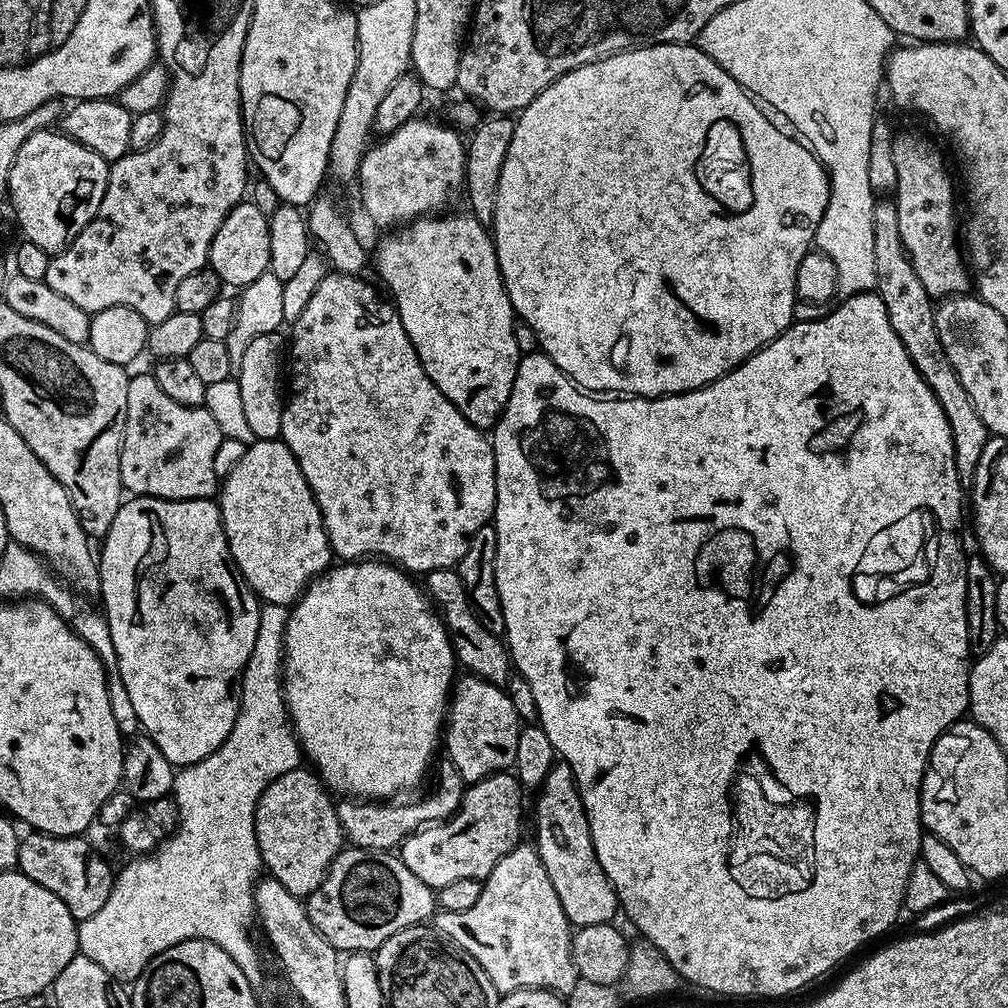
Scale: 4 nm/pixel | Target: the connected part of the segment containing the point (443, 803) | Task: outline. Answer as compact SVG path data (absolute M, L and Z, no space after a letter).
M444 758L439 764L440 773L436 776L436 785L425 800L416 800L413 804L396 804L400 802L361 802L356 798L341 799L342 802L336 804L336 813L344 831L345 841L353 848L387 852L399 849L406 837L419 832L429 822L447 820L460 807L460 799L464 796L466 785L452 760Z

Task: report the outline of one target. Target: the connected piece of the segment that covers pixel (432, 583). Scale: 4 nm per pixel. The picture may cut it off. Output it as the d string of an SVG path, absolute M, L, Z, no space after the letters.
M455 567L439 568L427 573L426 580L428 580L426 591L433 605L442 613L444 627L447 628L448 636L452 640L452 649L459 667L471 675L481 676L491 684L507 685L514 675L514 665L512 657L508 655L508 645L501 637L490 634L490 630L482 626L482 622L478 622L459 571Z

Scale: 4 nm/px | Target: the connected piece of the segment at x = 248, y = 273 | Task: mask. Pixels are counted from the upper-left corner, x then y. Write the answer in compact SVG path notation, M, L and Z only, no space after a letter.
M241 202L236 204L218 226L218 234L214 234L214 242L210 246L207 267L218 274L225 285L233 284L236 290L247 287L262 273L268 271L270 262L270 230L268 216L256 204Z

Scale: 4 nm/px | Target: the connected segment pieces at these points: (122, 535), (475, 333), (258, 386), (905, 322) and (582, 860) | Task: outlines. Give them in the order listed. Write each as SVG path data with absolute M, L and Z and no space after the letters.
M137 496L123 501L114 514L114 522L110 522L110 530L102 537L104 549L99 549L100 595L104 600L102 615L110 626L110 638L114 638L114 654L116 669L120 671L122 686L126 686L126 694L130 694L130 703L134 706L137 725L143 735L151 738L154 746L166 754L166 758L174 766L188 764L195 766L202 762L230 734L234 726L234 718L240 709L240 690L237 687L240 676L244 673L246 662L250 658L250 650L254 650L254 638L258 638L258 618L261 601L250 585L240 576L240 571L232 563L232 555L226 542L226 534L222 526L220 505L215 499L207 500L160 500L157 496Z
M467 210L456 212L453 216L444 216L448 214L434 214L419 217L411 222L405 223L403 226L397 227L395 230L389 231L388 236L376 248L376 256L374 252L374 264L376 260L376 268L380 271L380 276L384 279L383 287L392 291L391 299L396 305L396 313L402 318L402 326L406 330L406 334L410 338L410 342L414 346L414 350L418 354L418 358L422 362L422 366L426 370L426 374L430 378L430 382L434 382L434 386L438 386L438 390L442 390L442 394L446 394L446 398L450 402L454 402L454 406L464 417L470 421L474 427L481 430L488 430L495 425L504 413L506 402L510 398L510 390L514 386L514 378L518 370L518 362L522 353L518 350L518 342L514 342L514 326L518 323L517 317L512 310L512 303L506 294L506 286L502 282L502 274L498 266L498 258L496 257L496 246L490 235L489 229L485 225L478 222L478 218L473 216Z
M279 331L254 338L242 355L241 370L236 380L242 394L247 425L256 440L278 440L282 430L282 414L286 403L286 388L280 385L280 375L286 372L286 340Z
M880 198L873 203L872 226L876 275L874 291L882 298L882 306L886 306L886 318L890 318L890 326L894 326L894 334L898 334L902 346L906 346L910 362L930 386L934 398L938 398L938 406L942 406L946 422L950 422L956 468L961 477L971 478L978 458L982 456L982 446L988 441L988 427L982 418L978 418L970 396L966 390L962 390L958 374L954 374L954 366L950 366L950 358L946 358L946 350L942 350L936 329L933 297L926 294L926 286L922 286L922 278L918 278L918 270L914 270L908 252L902 246L902 236L898 234L898 210L891 199Z
M557 759L552 765L550 774L546 774L546 782L538 789L538 795L534 837L536 853L542 858L546 874L550 874L554 894L558 894L558 902L562 902L569 925L585 928L613 923L618 916L620 900L610 878L606 878L606 870L602 870L602 862L598 862L574 770L570 770L565 760Z

